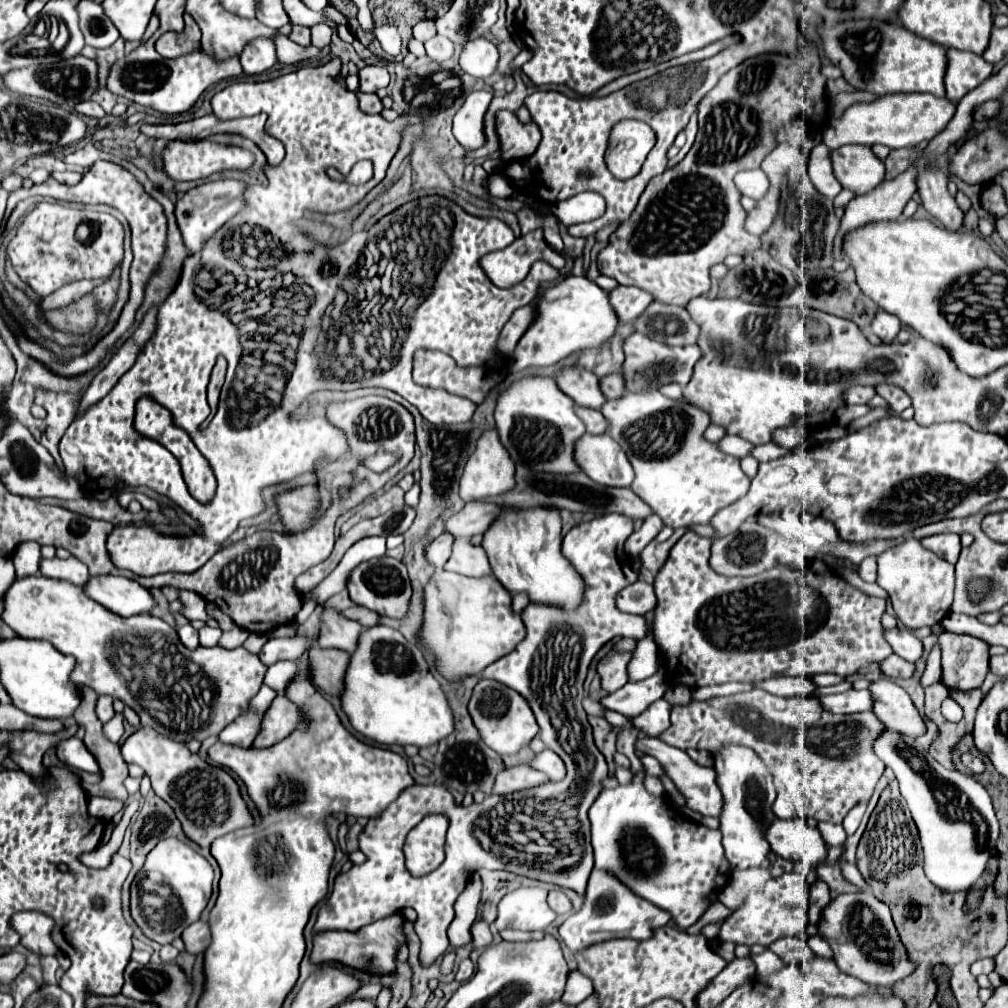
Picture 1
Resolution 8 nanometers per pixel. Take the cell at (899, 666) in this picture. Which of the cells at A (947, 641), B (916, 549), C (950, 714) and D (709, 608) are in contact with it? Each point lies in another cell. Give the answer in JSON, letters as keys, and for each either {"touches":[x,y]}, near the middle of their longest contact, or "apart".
{"A":"apart","B":"apart","C":"apart","D":{"touches":[886,657]}}

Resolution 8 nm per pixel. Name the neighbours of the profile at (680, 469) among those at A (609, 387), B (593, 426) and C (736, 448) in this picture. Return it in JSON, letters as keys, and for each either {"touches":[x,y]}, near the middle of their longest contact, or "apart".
{"A":{"touches":[617,398]},"B":{"touches":[606,420]},"C":{"touches":[727,452]}}

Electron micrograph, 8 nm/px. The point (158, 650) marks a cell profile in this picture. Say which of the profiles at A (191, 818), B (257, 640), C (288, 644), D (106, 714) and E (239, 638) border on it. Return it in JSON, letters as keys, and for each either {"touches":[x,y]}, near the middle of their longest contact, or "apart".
{"A":{"touches":[163,735]},"B":{"touches":[248,650]},"C":{"touches":[261,660]},"D":{"touches":[108,696]},"E":{"touches":[229,648]}}

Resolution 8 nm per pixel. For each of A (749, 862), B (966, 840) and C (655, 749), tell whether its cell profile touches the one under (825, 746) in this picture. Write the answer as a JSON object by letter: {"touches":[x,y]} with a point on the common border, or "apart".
{"A":{"touches":[758,758]},"B":{"touches":[876,753]},"C":{"touches":[670,744]}}

